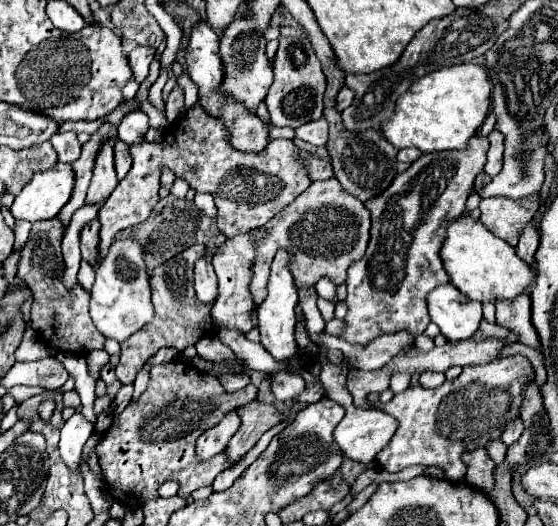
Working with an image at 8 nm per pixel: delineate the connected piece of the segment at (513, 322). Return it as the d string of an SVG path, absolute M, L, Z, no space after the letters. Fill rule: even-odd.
M518 296L514 304L506 304L506 300L498 300L496 306L496 322L518 334L518 342L540 350L540 338L538 332L530 320L530 296Z

